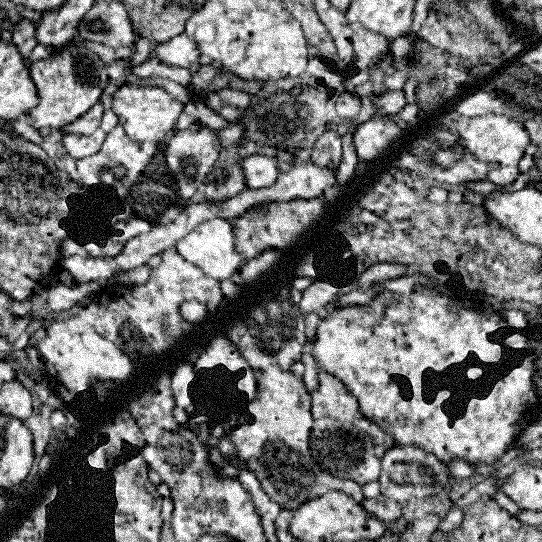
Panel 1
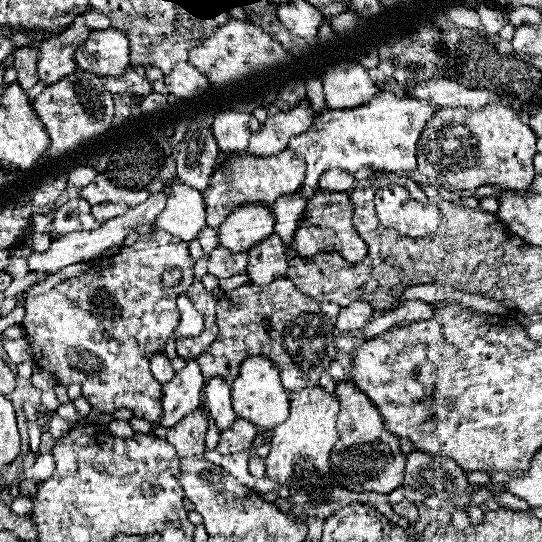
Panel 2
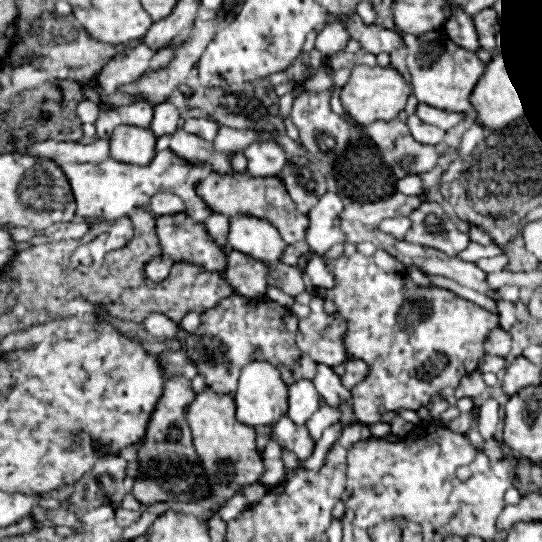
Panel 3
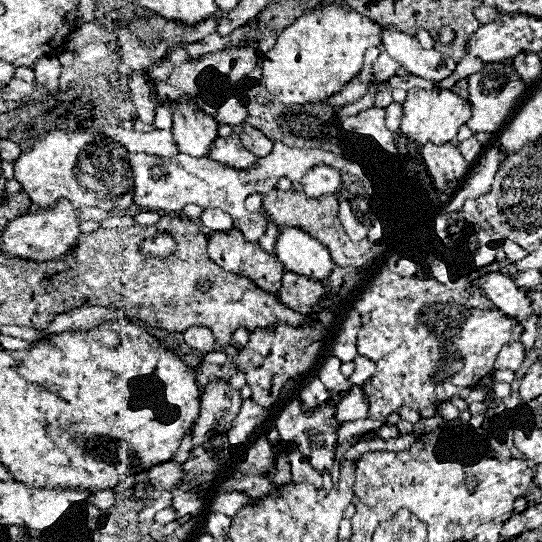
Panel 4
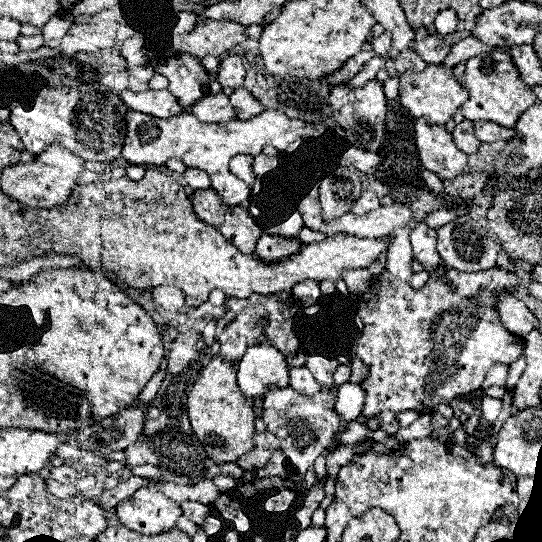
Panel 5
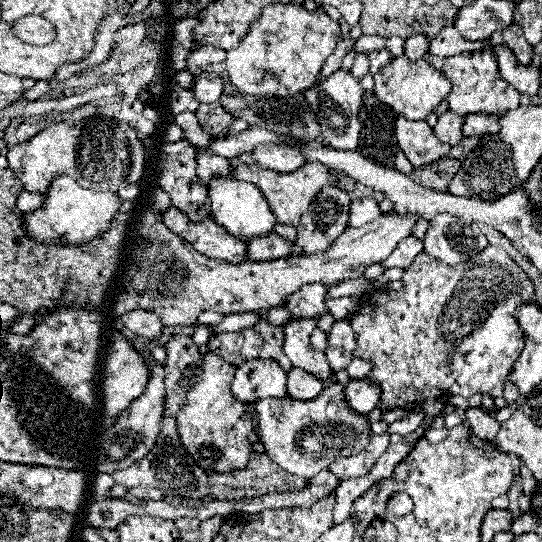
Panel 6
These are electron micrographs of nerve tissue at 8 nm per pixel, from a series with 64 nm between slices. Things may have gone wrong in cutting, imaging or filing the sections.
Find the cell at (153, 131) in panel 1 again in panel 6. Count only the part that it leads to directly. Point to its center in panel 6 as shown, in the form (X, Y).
(412, 90)

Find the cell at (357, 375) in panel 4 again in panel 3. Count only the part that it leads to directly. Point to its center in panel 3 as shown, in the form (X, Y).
(357, 370)

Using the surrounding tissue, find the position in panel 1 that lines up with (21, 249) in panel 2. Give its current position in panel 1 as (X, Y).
(39, 272)

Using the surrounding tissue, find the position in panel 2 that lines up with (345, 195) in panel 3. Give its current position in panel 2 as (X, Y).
(156, 177)

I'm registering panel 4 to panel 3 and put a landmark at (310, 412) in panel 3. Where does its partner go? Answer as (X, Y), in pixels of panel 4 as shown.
(320, 410)

